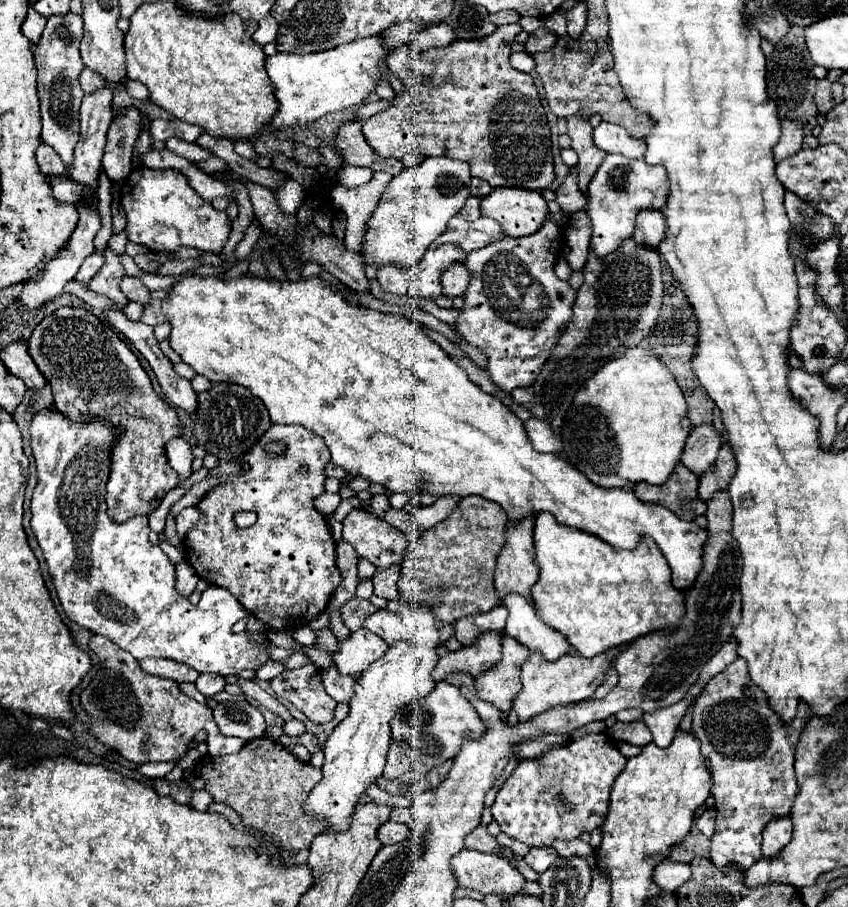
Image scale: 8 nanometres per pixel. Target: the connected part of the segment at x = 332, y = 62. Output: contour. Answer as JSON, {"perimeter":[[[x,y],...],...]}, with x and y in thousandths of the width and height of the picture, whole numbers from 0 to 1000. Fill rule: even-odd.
{"perimeter":[[[450,40],[425,42],[384,57],[368,60],[323,60],[314,68],[316,84],[325,97],[325,108],[330,112],[328,126],[323,128],[323,141],[347,141],[363,139],[377,128],[406,121],[429,112],[436,101],[441,101],[448,88],[455,88],[448,71],[455,71],[462,55],[453,51]]]}

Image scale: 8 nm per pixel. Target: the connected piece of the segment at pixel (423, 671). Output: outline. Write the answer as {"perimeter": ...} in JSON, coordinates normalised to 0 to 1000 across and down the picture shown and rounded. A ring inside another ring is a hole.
{"perimeter":[[[505,670],[486,673],[476,679],[476,686],[486,697],[488,708],[467,708],[448,728],[427,741],[417,756],[410,789],[394,803],[382,820],[384,838],[380,845],[380,860],[368,869],[358,891],[366,900],[387,904],[384,915],[403,917],[413,911],[413,900],[425,875],[450,856],[460,822],[460,794],[476,776],[505,767],[514,756],[509,750],[509,739],[517,730],[514,679]]]}

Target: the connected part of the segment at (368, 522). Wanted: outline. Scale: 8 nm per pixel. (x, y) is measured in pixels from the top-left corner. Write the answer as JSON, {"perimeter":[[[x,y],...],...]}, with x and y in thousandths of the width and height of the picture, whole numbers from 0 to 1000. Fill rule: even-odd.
{"perimeter":[[[425,560],[408,569],[403,595],[413,598],[420,609],[443,622],[443,626],[474,622],[483,609],[483,598],[474,587]]]}

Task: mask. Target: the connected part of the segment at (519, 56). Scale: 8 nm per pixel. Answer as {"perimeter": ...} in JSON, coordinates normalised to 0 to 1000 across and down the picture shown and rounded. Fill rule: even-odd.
{"perimeter":[[[604,57],[601,68],[613,79],[623,79],[625,82],[630,77],[630,64],[623,57]]]}

